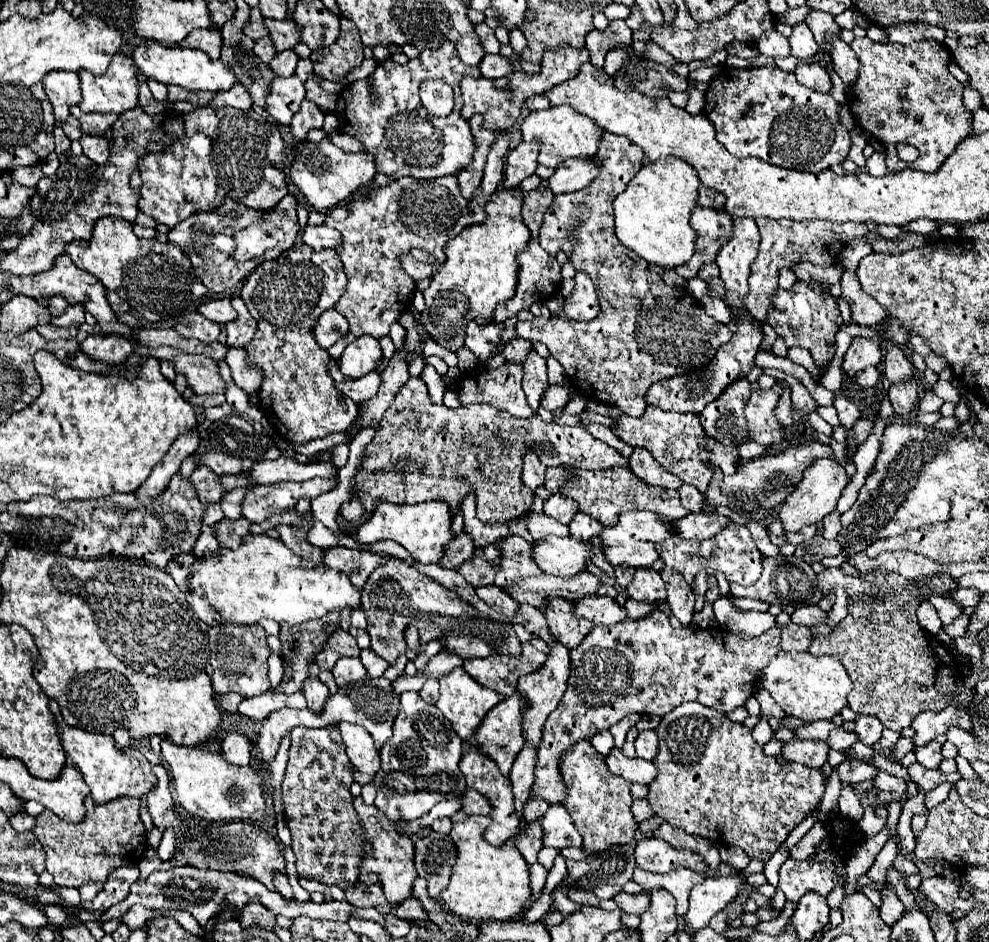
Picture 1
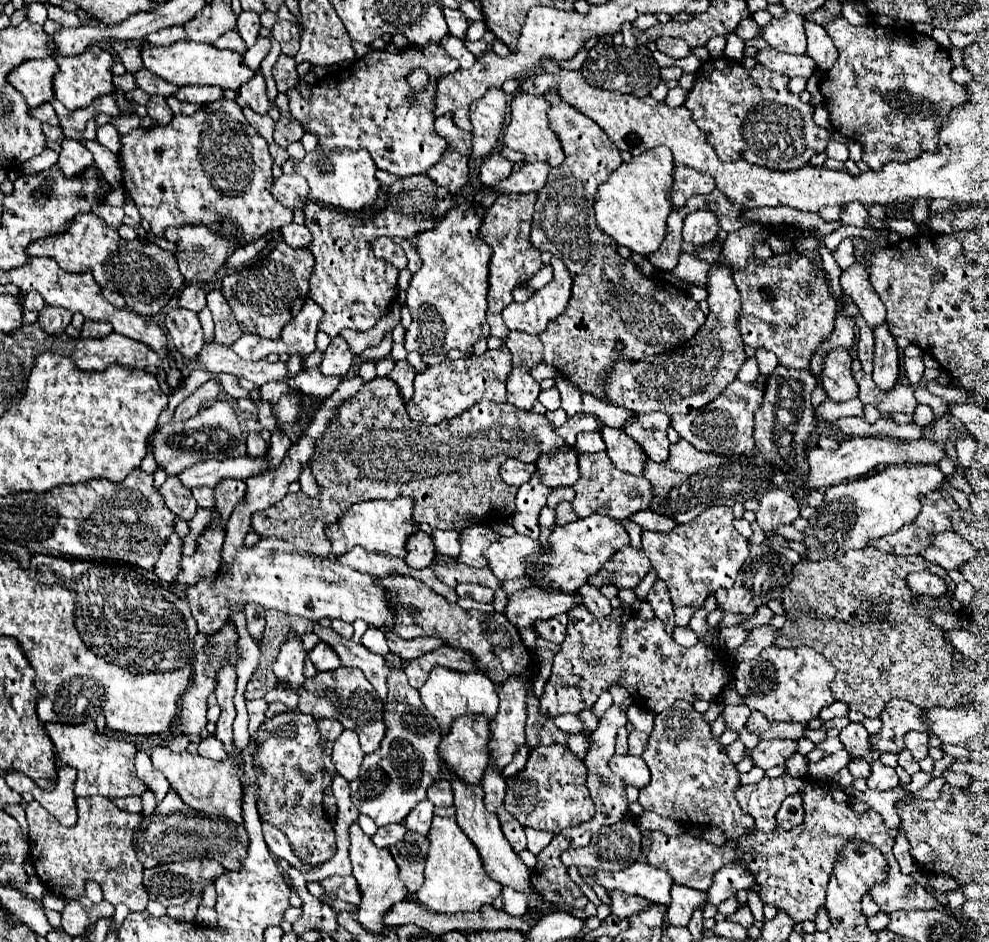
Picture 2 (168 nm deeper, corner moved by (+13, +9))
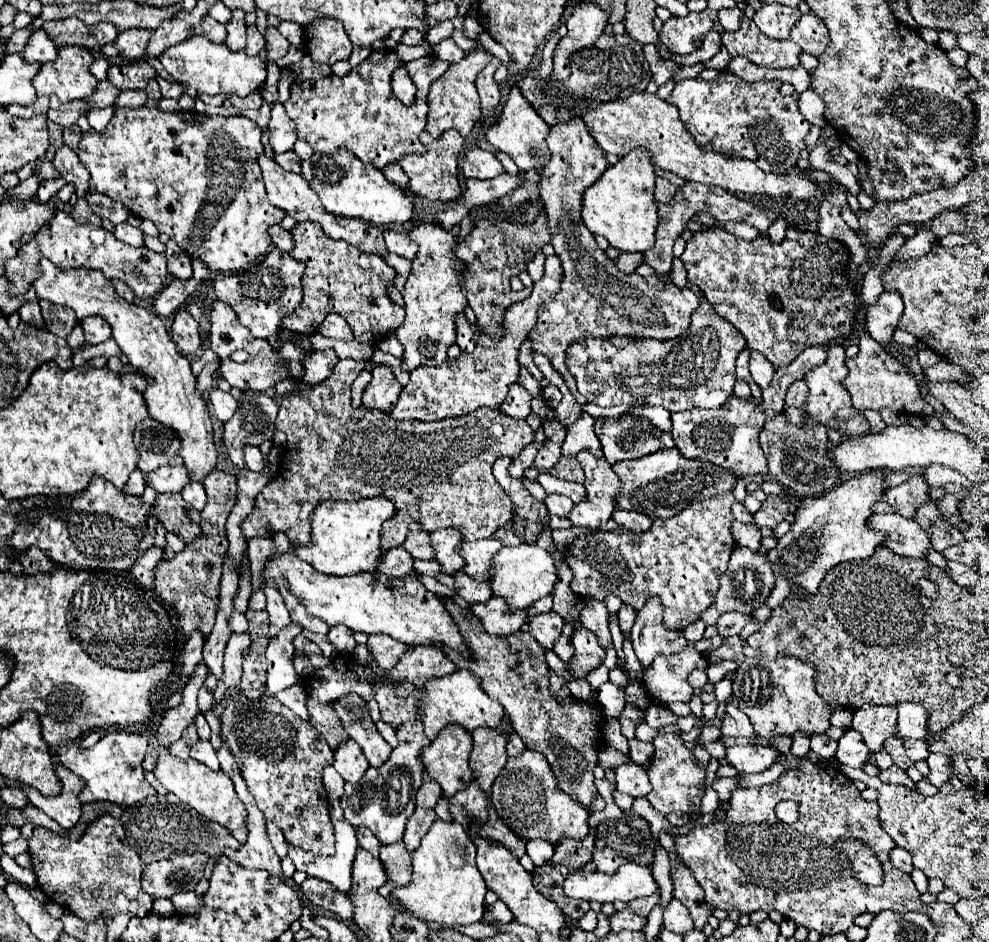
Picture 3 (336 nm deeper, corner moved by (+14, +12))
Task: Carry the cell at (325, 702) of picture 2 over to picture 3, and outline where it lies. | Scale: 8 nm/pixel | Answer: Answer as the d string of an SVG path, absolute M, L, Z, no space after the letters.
M346 694L344 698L332 702L332 708L336 710L336 716L342 720L342 726L348 732L348 736L360 744L368 762L372 766L380 766L382 762L386 762L392 748L378 734L370 718L368 702L358 694Z

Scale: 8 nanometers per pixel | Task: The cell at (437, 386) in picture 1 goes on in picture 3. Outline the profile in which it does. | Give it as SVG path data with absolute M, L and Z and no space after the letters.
M376 366L372 370L372 382L364 390L362 404L366 408L378 408L390 412L396 406L400 392L402 384L394 378L392 370L388 366Z

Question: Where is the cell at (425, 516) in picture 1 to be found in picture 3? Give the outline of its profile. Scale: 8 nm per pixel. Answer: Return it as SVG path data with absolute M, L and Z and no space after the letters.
M386 496L364 498L358 502L324 500L312 516L312 546L296 548L294 552L322 574L348 576L358 572L374 572L382 562L382 524L392 518L394 512L394 504Z

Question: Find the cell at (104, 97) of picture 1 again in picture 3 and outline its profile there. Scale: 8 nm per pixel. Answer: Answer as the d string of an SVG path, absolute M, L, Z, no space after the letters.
M62 46L54 62L42 64L34 78L38 94L56 94L68 104L76 98L90 98L96 92L98 78L90 72L94 56L84 46Z

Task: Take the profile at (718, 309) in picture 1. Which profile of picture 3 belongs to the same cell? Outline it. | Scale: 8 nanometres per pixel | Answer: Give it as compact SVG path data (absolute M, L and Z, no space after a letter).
M674 258L674 266L672 266L672 282L678 286L678 288L688 288L688 278L684 274L684 266L678 258Z

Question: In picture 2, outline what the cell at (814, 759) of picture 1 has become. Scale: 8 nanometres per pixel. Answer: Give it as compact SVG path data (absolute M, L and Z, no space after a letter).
M759 741L755 749L751 749L751 759L755 767L761 767L763 771L775 765L783 765L793 753L797 751L797 741Z

